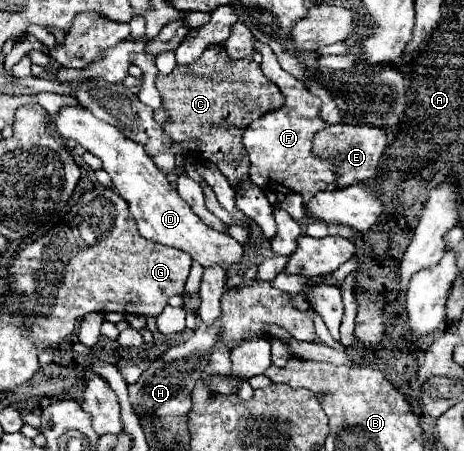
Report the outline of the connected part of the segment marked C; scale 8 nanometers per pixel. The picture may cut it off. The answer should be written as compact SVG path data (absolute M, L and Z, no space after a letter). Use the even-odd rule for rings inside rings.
M209 45L195 65L177 65L169 75L157 75L155 87L171 115L165 133L177 143L199 139L199 157L215 163L231 185L249 177L249 157L243 145L247 123L271 109L279 109L285 101L279 87L261 73L257 63L249 57L231 61L223 45Z

